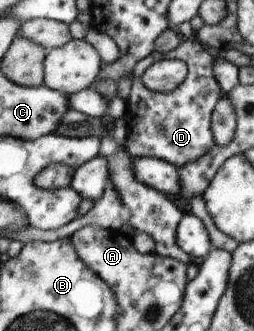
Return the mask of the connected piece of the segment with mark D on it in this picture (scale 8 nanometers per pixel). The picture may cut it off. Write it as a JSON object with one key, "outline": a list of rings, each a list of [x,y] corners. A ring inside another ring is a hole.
{"outline":[[[191,38],[180,42],[176,49],[167,53],[152,50],[136,63],[130,94],[127,100],[126,136],[122,143],[128,156],[137,158],[155,158],[183,167],[198,160],[210,152],[216,142],[213,136],[213,113],[221,88],[211,72],[213,58],[201,48],[201,44],[191,42]],[[163,60],[179,60],[185,64],[185,79],[170,92],[154,92],[141,82],[141,75],[154,63]]]}

